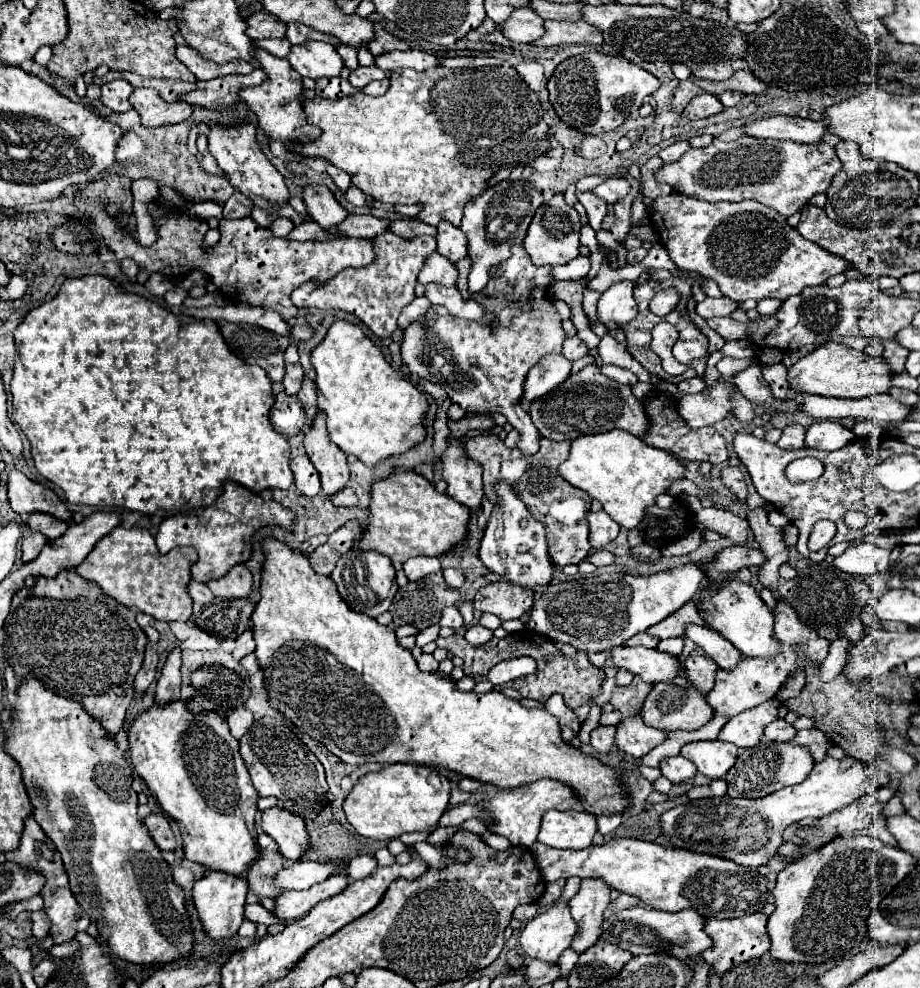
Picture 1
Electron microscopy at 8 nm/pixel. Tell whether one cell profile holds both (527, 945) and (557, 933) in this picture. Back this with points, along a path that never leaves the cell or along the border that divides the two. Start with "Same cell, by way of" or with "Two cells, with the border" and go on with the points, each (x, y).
Same cell, by way of (548, 933)

